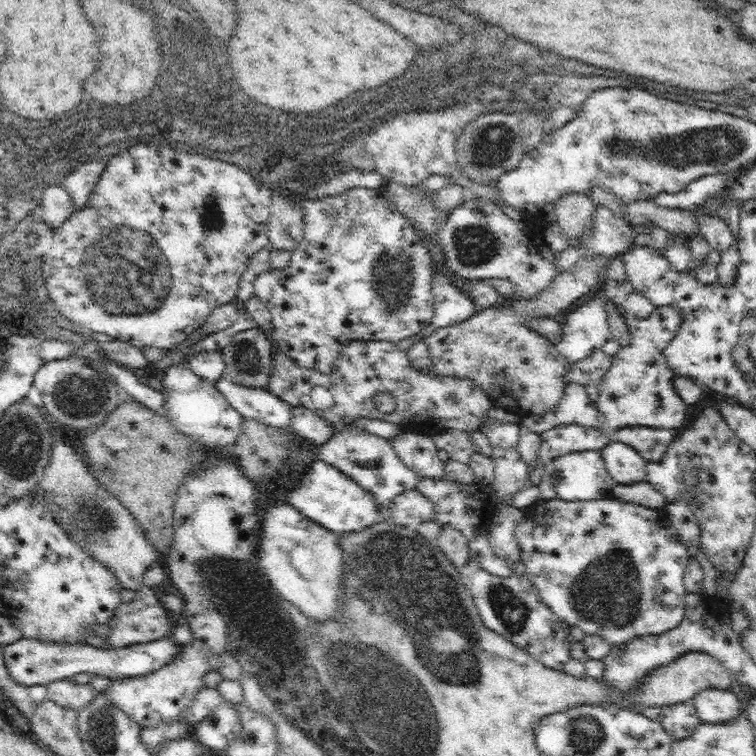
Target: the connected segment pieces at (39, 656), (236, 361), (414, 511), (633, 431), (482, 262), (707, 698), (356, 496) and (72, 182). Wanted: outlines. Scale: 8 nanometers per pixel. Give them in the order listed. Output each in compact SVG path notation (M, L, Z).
M164 637L141 645L102 649L88 643L58 644L48 640L22 638L1 646L6 671L16 683L32 686L47 685L55 680L70 679L80 673L92 673L111 679L140 677L160 670L178 656L179 645L171 637Z
M254 327L237 332L231 341L221 349L225 364L225 376L230 376L232 381L246 387L266 388L271 371L270 347L272 346L264 330Z
M412 489L394 498L388 510L399 525L415 528L421 522L432 521L434 503L418 489Z
M634 425L621 428L615 439L633 446L648 462L658 462L666 452L678 429L655 429Z
M468 195L463 204L448 212L442 230L438 232L438 239L446 255L446 267L452 269L455 274L479 281L507 278L512 281L515 298L534 298L542 294L550 286L550 282L561 273L557 266L557 254L546 244L536 244L529 235L524 234L522 226L510 219L495 201L486 202L482 198Z
M718 688L698 692L692 700L702 723L725 724L734 721L740 714L739 694Z
M316 460L304 471L297 487L292 489L294 492L288 492L287 498L304 516L332 532L353 533L374 524L379 514L377 502L352 477L323 460Z
M80 164L64 182L63 186L74 199L74 205L82 208L95 190L96 184L100 181L104 166L99 164Z

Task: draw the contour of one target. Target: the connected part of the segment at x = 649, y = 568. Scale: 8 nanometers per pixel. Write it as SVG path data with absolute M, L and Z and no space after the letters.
M612 496L590 500L564 500L564 499L541 499L536 501L530 508L530 521L520 520L516 526L514 537L520 546L521 559L525 564L525 574L528 580L539 591L540 599L546 604L553 614L556 614L567 625L579 627L586 635L598 634L606 639L609 644L621 647L628 644L633 638L648 635L650 633L666 633L668 630L677 628L684 619L685 599L687 596L684 585L686 564L691 558L688 547L678 539L676 530L669 524L668 516L662 511L651 509L647 506L624 502Z

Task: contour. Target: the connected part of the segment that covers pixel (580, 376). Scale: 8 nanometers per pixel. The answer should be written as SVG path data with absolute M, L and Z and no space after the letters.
M601 348L593 350L588 358L582 358L566 368L563 381L566 385L570 382L580 385L599 383L610 370L612 358L613 356L606 354Z

